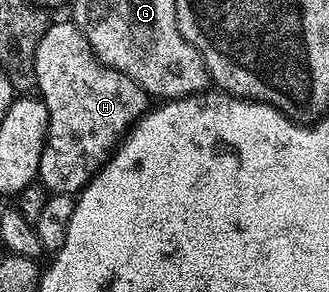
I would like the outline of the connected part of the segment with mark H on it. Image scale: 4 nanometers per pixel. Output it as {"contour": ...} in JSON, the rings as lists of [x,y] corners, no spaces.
{"contour":[[[72,22],[50,23],[35,50],[36,91],[44,100],[49,115],[49,132],[37,171],[40,183],[50,194],[73,196],[89,183],[89,179],[104,166],[111,153],[121,143],[129,129],[145,115],[151,100],[147,93],[127,74],[108,68],[97,61],[87,38]]]}

